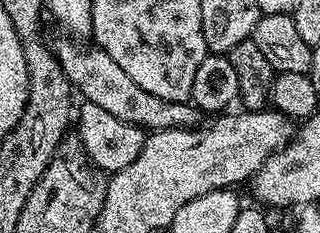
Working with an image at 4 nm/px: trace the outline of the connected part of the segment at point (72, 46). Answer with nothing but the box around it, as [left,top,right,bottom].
[53,36,201,132]

